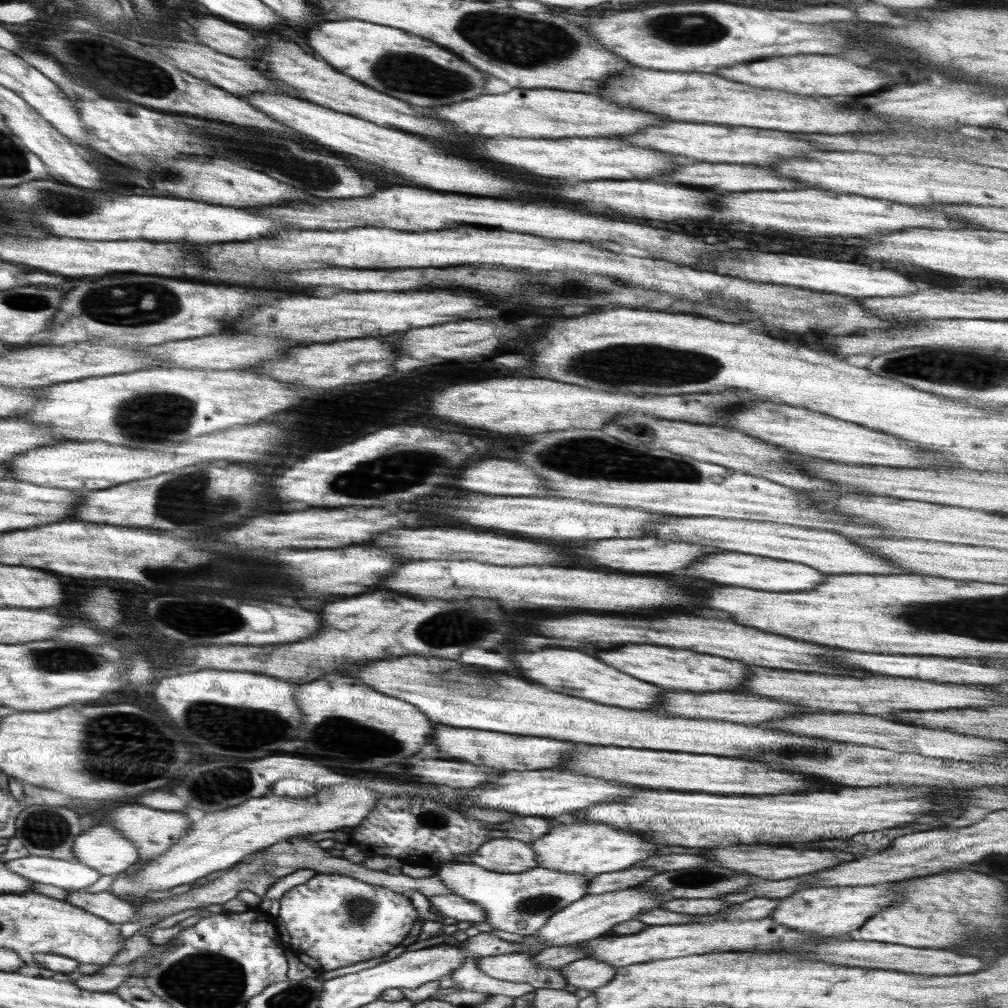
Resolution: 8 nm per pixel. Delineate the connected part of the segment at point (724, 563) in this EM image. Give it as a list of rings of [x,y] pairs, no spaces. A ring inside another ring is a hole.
[[[724,552],[714,554],[708,558],[702,558],[694,562],[694,566],[686,568],[690,576],[694,578],[706,578],[720,584],[732,584],[732,586],[746,586],[756,590],[772,590],[772,592],[794,592],[794,590],[812,590],[820,586],[826,576],[812,566],[804,566],[798,562],[784,562],[774,558],[762,558],[762,556],[750,556],[750,554],[738,554],[738,552]]]

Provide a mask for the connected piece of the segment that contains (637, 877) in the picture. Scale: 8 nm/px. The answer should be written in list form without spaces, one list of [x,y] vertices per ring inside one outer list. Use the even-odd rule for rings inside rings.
[[[628,868],[628,870],[604,872],[604,874],[598,874],[596,880],[590,882],[588,894],[602,894],[602,892],[610,892],[610,890],[630,888],[656,874],[660,874],[660,870],[656,870],[656,868]]]

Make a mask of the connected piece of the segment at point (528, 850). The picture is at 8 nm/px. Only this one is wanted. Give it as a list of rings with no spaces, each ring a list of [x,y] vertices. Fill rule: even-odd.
[[[498,838],[485,842],[467,861],[492,872],[524,872],[538,866],[536,854],[532,850],[532,844],[512,838]]]

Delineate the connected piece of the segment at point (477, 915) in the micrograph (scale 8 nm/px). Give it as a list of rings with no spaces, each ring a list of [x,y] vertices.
[[[454,893],[450,896],[430,896],[428,900],[430,906],[436,907],[439,917],[445,922],[457,922],[464,927],[470,922],[486,920],[486,911],[482,906]]]

